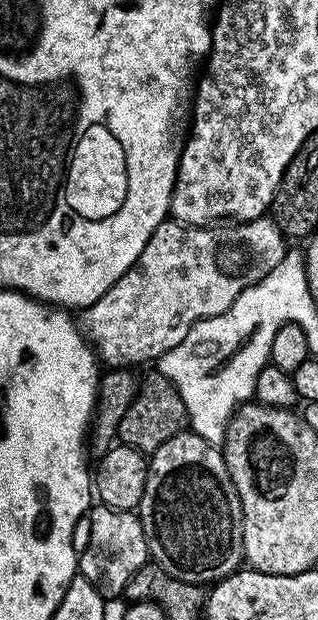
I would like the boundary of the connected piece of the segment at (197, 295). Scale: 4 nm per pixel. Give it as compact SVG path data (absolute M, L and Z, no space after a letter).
M268 215L240 222L214 222L208 226L186 226L179 220L166 218L151 234L147 246L143 246L143 254L139 254L127 274L123 274L123 278L119 278L119 282L115 282L115 286L99 298L99 302L87 309L88 315L113 316L113 320L93 328L91 340L100 359L104 363L106 360L109 368L138 366L144 360L160 361L163 354L187 338L191 326L223 314L245 288L267 278L267 274L283 262L287 251L285 244L286 237L282 236L279 226Z

